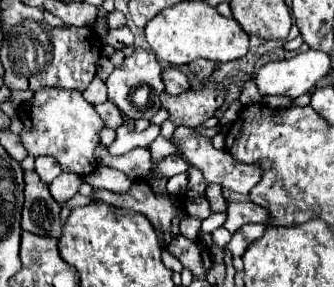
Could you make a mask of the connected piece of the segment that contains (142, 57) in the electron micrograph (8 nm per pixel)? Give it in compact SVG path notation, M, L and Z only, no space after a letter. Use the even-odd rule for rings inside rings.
M136 49L130 57L124 59L124 65L120 69L114 69L114 73L108 77L108 101L118 105L118 109L132 119L150 117L150 109L152 113L160 109L158 95L164 91L162 71L162 63L158 63L158 59L150 51ZM142 85L148 85L154 95L154 103L148 105L148 111L142 111L130 99L130 95Z

